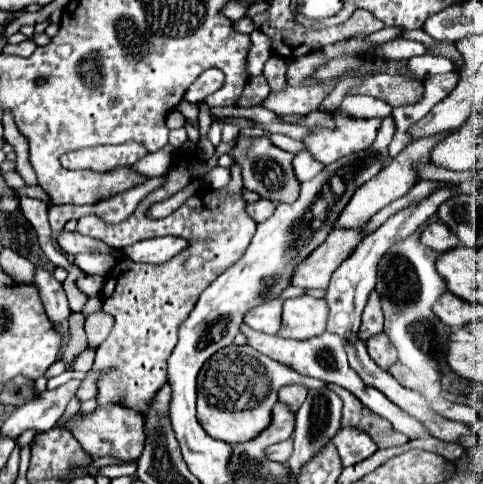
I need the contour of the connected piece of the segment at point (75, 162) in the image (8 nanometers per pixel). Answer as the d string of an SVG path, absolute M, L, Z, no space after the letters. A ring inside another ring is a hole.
M123 142L115 146L93 146L75 152L67 152L61 156L61 164L69 170L95 170L95 172L109 172L117 166L127 166L137 162L147 154L147 148L139 142Z

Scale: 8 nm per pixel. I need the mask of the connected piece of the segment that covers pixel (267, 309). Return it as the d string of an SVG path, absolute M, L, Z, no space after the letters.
M277 298L277 300L269 300L269 304L261 304L249 310L245 316L245 324L257 332L277 334L281 326L281 304L283 298Z

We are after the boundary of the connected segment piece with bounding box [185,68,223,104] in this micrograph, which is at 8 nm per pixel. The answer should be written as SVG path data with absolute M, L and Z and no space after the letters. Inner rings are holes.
M209 68L205 70L187 90L185 100L189 102L203 102L209 94L213 94L215 90L219 90L223 86L223 72L217 68Z

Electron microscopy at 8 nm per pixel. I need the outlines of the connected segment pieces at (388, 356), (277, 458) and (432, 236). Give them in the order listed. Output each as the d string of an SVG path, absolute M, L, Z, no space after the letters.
M385 332L371 336L367 340L367 350L369 350L369 356L385 370L389 370L389 366L397 362L397 350L395 350L395 346L391 344L391 340L387 338Z
M285 440L285 442L279 442L279 444L273 444L273 446L265 448L265 456L267 456L267 460L285 464L285 460L289 460L291 450L293 450L293 442Z
M441 222L429 224L429 226L423 230L423 234L421 234L421 242L423 242L425 246L437 250L439 254L443 254L443 252L447 252L447 250L453 250L453 248L457 248L457 246L461 244L461 242L457 240L457 236L455 236L449 228L445 228L445 224L441 224Z

